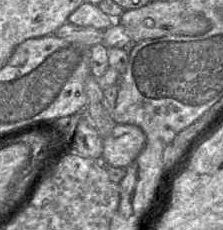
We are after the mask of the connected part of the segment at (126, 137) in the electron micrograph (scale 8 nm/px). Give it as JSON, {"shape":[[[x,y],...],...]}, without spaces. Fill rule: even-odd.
{"shape":[[[116,124],[103,139],[101,160],[105,165],[126,168],[141,152],[145,134],[136,125]]]}

